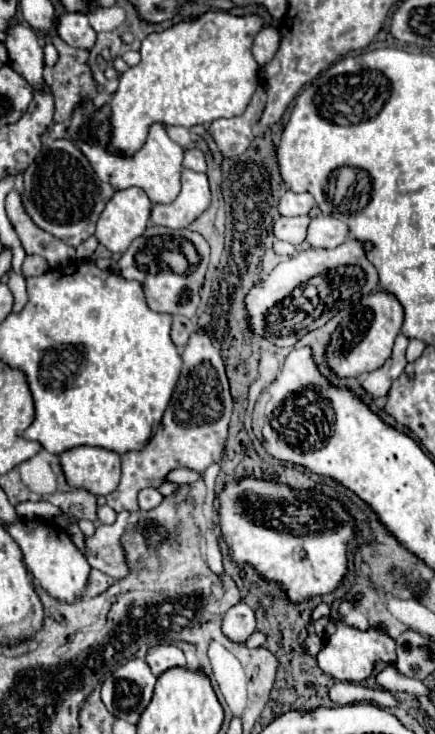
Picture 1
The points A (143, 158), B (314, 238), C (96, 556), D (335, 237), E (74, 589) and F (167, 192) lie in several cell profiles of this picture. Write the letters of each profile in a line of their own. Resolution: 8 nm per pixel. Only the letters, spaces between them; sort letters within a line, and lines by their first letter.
A F
B D
C
E

